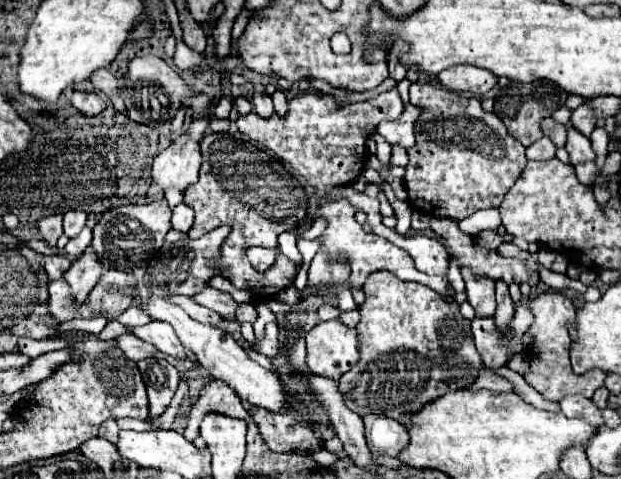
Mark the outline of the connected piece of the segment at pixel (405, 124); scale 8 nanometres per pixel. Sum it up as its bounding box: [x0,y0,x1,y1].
[378,107,420,147]

